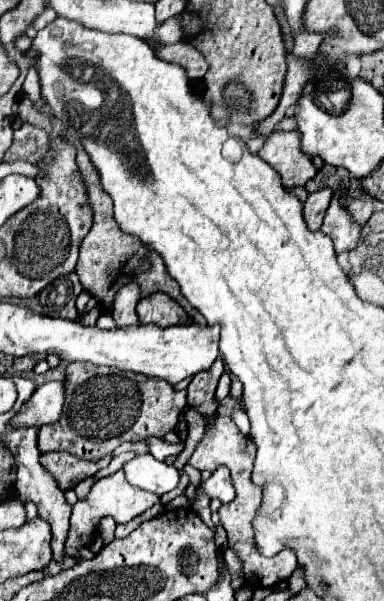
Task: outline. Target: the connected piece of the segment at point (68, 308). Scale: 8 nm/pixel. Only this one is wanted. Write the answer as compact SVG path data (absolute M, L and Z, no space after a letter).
M69 273L69 275L63 275L59 279L55 279L51 285L47 285L41 293L39 293L39 299L41 299L41 305L47 307L47 315L51 317L63 317L63 319L79 319L79 313L77 313L77 307L75 307L75 299L77 295L81 293L81 283L79 283L79 277L77 273Z

